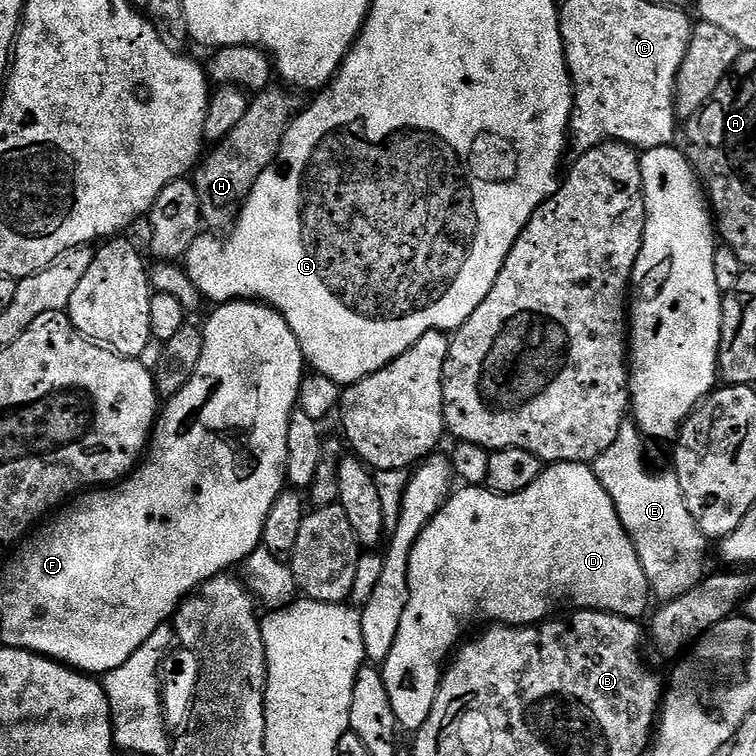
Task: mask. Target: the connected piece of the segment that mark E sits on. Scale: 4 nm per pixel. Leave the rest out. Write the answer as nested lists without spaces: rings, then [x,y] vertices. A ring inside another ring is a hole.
[[[625,422],[618,430],[618,438],[614,438],[606,454],[595,460],[594,467],[598,482],[610,494],[618,518],[635,544],[653,597],[668,603],[688,593],[703,579],[708,539],[698,530],[690,510],[686,510],[686,498],[675,471],[655,472],[644,461],[644,444],[645,437],[635,423]]]

